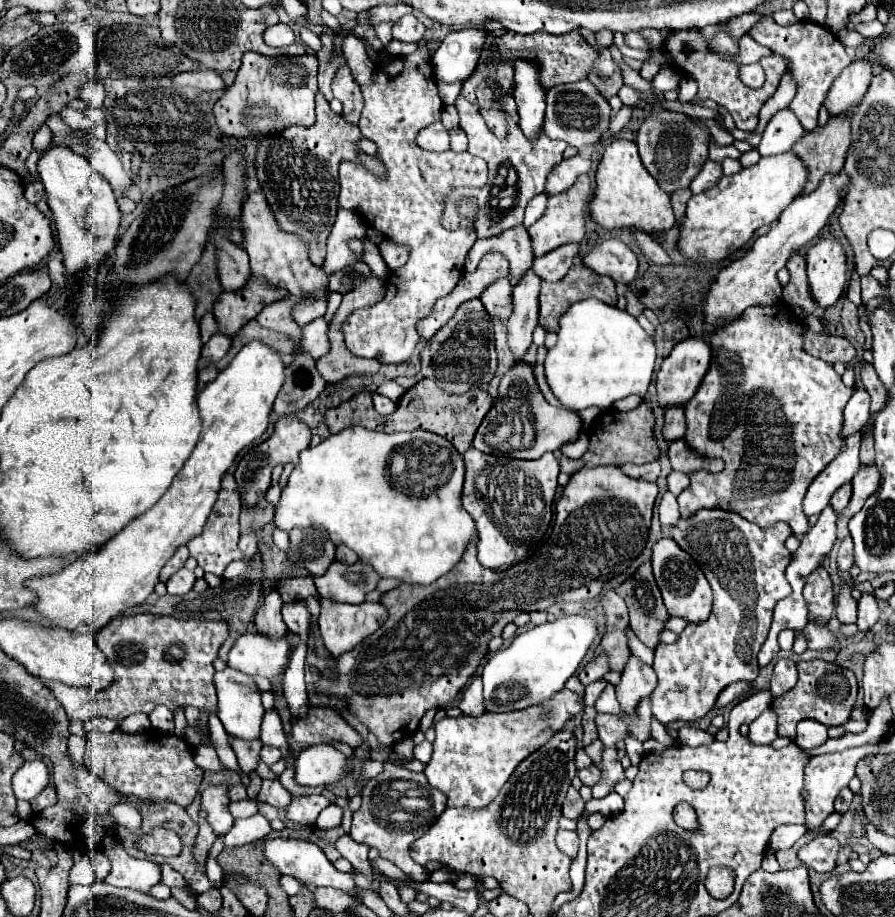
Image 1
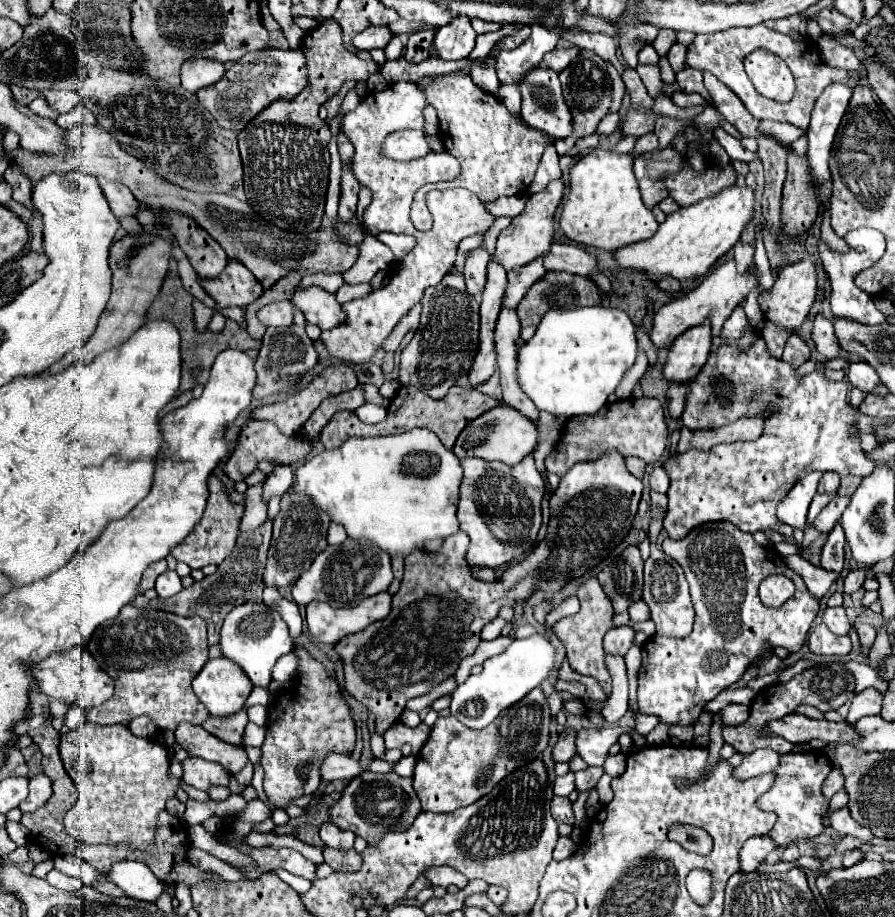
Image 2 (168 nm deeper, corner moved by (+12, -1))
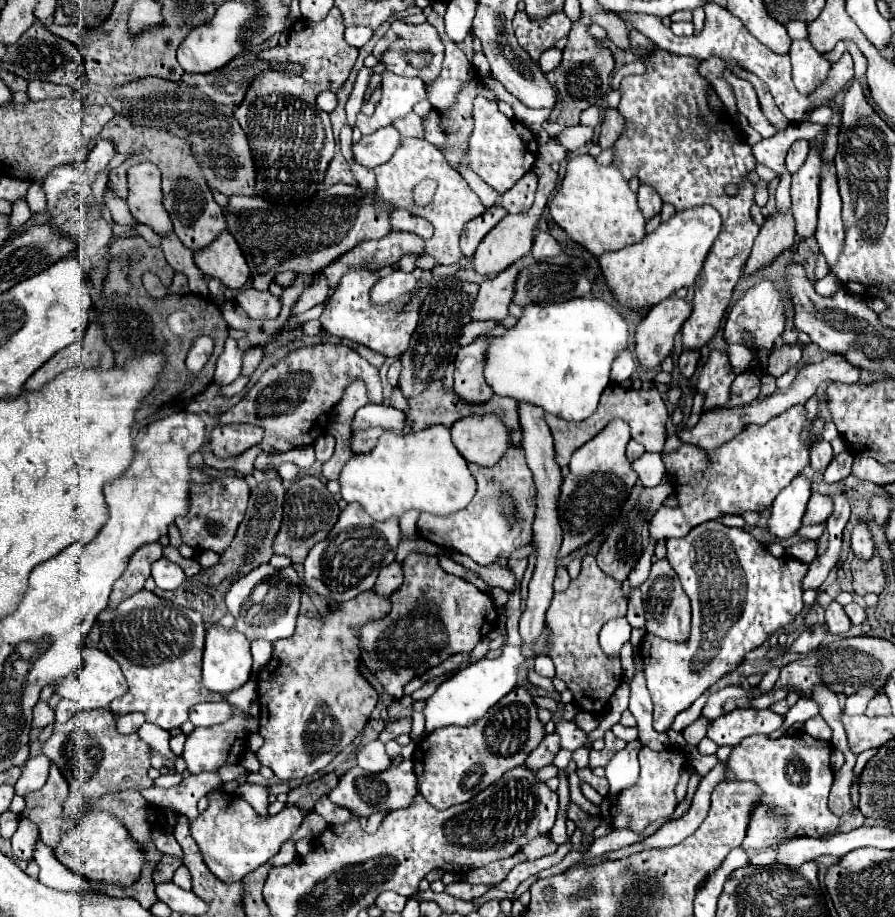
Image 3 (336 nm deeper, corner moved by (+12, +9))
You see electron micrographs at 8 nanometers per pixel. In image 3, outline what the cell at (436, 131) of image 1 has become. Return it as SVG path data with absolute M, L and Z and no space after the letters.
M394 125L382 127L376 133L366 135L352 145L352 159L358 165L374 169L394 155L394 151L400 147L400 139L402 135Z

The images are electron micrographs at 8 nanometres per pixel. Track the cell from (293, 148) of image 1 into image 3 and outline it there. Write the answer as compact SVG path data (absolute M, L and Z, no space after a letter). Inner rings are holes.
M336 7L320 23L298 19L290 27L286 47L278 45L258 53L258 59L266 61L270 69L254 77L244 101L234 111L254 155L258 197L274 203L300 203L318 191L316 185L324 179L328 163L334 157L334 137L330 115L316 105L316 97L322 91L340 91L356 57L358 51L350 49L344 41L342 13ZM278 63L298 63L302 71L282 73L276 69Z

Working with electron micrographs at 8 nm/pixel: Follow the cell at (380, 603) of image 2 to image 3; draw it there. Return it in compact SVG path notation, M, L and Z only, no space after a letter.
M392 561L390 565L386 565L382 569L382 573L378 575L378 581L374 585L374 589L378 593L382 593L384 597L390 597L390 593L394 593L394 589L398 589L398 585L402 585L404 573L402 573L402 563Z

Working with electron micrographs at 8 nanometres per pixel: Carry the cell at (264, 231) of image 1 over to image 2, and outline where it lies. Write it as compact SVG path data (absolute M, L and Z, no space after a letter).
M296 287L290 301L304 313L306 321L318 325L322 331L332 329L342 321L342 307L336 297L322 287Z

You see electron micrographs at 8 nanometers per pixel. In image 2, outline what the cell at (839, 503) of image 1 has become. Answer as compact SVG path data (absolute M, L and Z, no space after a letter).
M826 473L822 479L820 479L820 485L818 485L818 493L824 493L824 495L836 495L840 489L840 477L836 473Z

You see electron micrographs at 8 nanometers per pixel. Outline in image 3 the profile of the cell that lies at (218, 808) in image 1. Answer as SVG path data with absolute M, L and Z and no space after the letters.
M232 707L234 715L232 719L228 719L226 723L220 725L210 725L210 727L196 727L184 743L184 761L188 765L190 773L204 773L204 771L218 771L222 765L228 763L230 751L232 751L232 763L238 763L240 755L242 755L242 745L246 745L246 739L258 731L258 719L256 717L248 717L242 709Z

